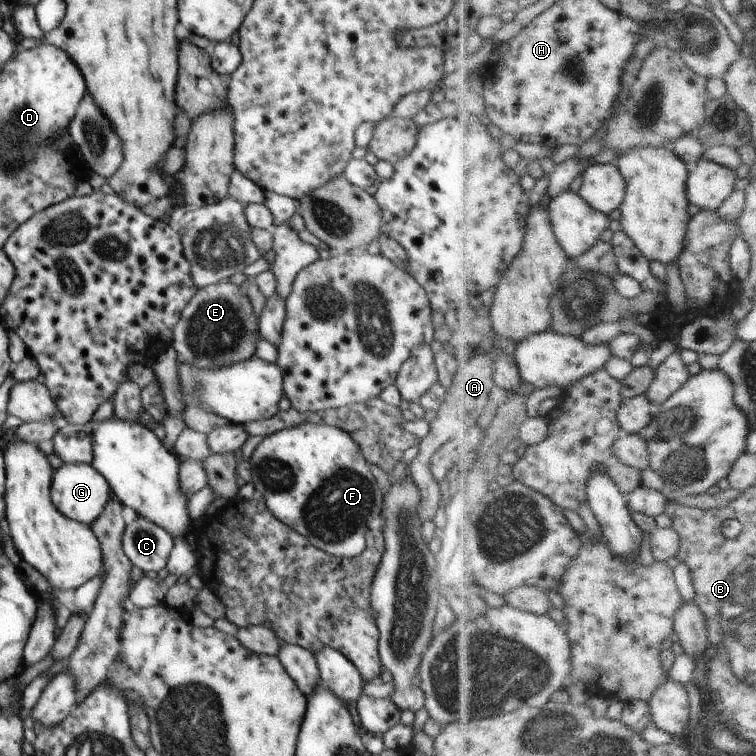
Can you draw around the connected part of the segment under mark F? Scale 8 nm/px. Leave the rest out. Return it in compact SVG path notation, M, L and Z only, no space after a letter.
M303 423L264 438L248 460L255 491L260 492L268 511L280 523L332 557L353 558L365 550L368 520L380 516L384 491L380 490L358 444L348 432L333 425Z

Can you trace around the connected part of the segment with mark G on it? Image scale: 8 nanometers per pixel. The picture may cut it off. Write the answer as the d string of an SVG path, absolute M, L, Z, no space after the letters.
M87 463L63 464L53 474L51 502L64 517L91 526L112 498L107 481Z

